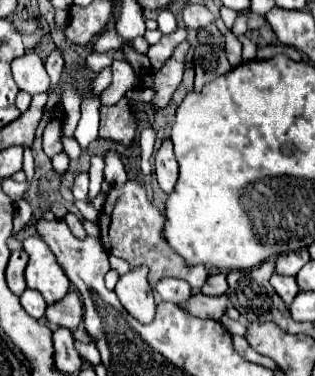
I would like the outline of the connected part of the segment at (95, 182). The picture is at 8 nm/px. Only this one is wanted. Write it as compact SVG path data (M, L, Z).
M91 155L91 187L89 187L89 195L85 199L87 205L93 205L95 197L99 195L101 191L101 181L103 181L103 159L99 155Z

